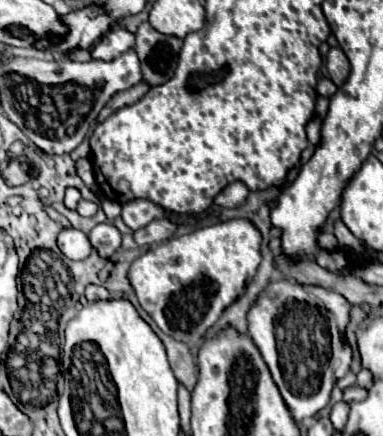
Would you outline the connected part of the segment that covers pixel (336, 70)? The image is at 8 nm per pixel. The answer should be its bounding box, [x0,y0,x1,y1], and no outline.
[326,48,350,88]

